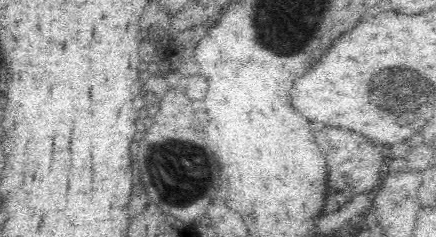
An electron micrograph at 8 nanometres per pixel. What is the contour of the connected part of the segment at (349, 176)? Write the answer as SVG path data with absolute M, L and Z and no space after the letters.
M324 127L322 131L316 131L316 141L328 161L328 189L326 201L324 201L324 214L335 212L342 205L347 204L358 193L375 191L380 185L380 169L384 165L382 153L362 135L348 129L334 129Z

